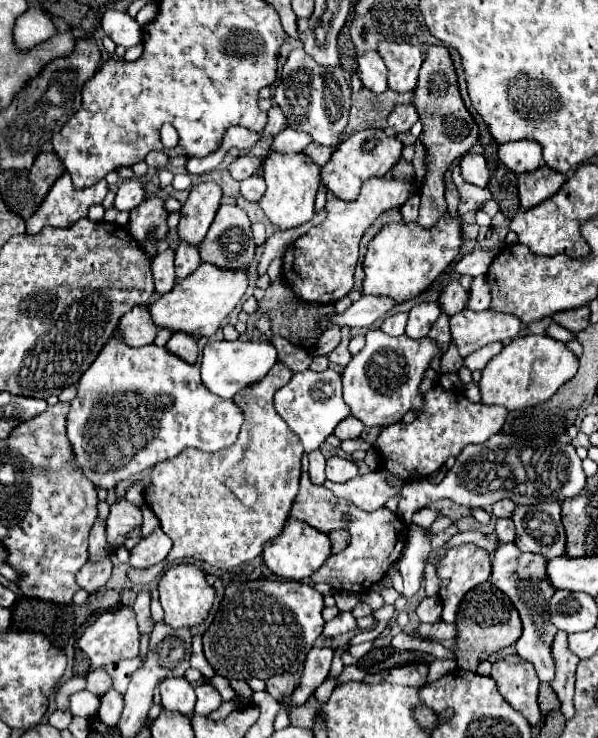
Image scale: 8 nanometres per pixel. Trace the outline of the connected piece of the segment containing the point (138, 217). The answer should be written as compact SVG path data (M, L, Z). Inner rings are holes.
M146 198L140 206L136 206L130 212L130 234L134 240L144 242L148 230L156 226L156 234L160 234L160 240L164 240L168 226L164 218L164 202L162 198Z

